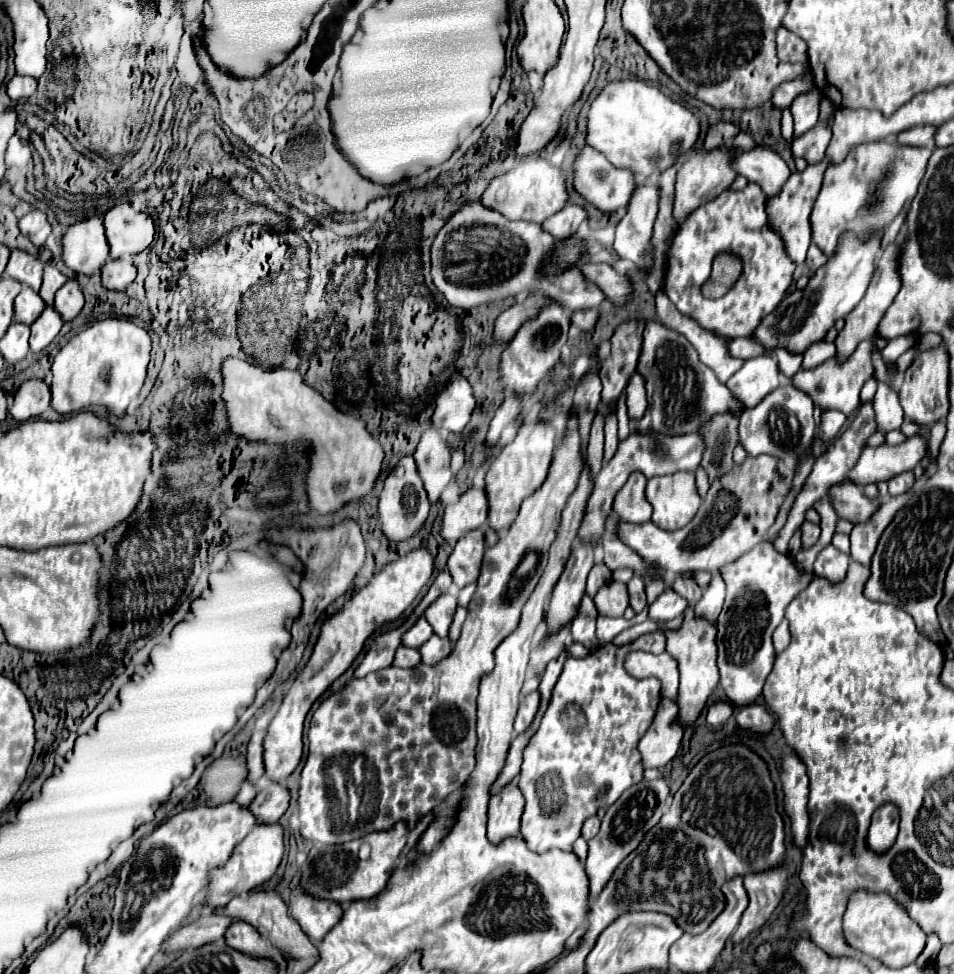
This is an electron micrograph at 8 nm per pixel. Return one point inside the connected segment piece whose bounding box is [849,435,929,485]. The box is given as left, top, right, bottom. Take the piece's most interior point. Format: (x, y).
(877, 464)

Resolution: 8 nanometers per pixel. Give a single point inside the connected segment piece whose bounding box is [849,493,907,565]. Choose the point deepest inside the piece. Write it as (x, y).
(864, 537)

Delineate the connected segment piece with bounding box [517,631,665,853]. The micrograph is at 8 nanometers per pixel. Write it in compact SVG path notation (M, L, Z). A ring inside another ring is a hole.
M647 633L629 645L617 647L617 661L609 661L609 643L601 645L597 651L591 651L585 659L567 659L563 673L553 689L549 709L543 715L541 727L529 739L529 745L523 751L523 765L517 783L525 797L521 835L533 853L545 853L549 849L573 851L573 843L581 835L583 821L595 815L599 809L607 809L609 805L613 805L623 791L627 791L643 779L643 763L637 743L641 735L649 729L649 723L653 721L655 709L661 701L661 683L657 677L635 679L625 671L625 657L635 649L643 649L653 655L663 653L665 633Z

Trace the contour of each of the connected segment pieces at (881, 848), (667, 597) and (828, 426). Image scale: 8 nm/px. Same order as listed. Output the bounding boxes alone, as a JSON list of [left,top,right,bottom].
[[867,805,899,853],[647,589,685,621],[819,411,845,441]]

